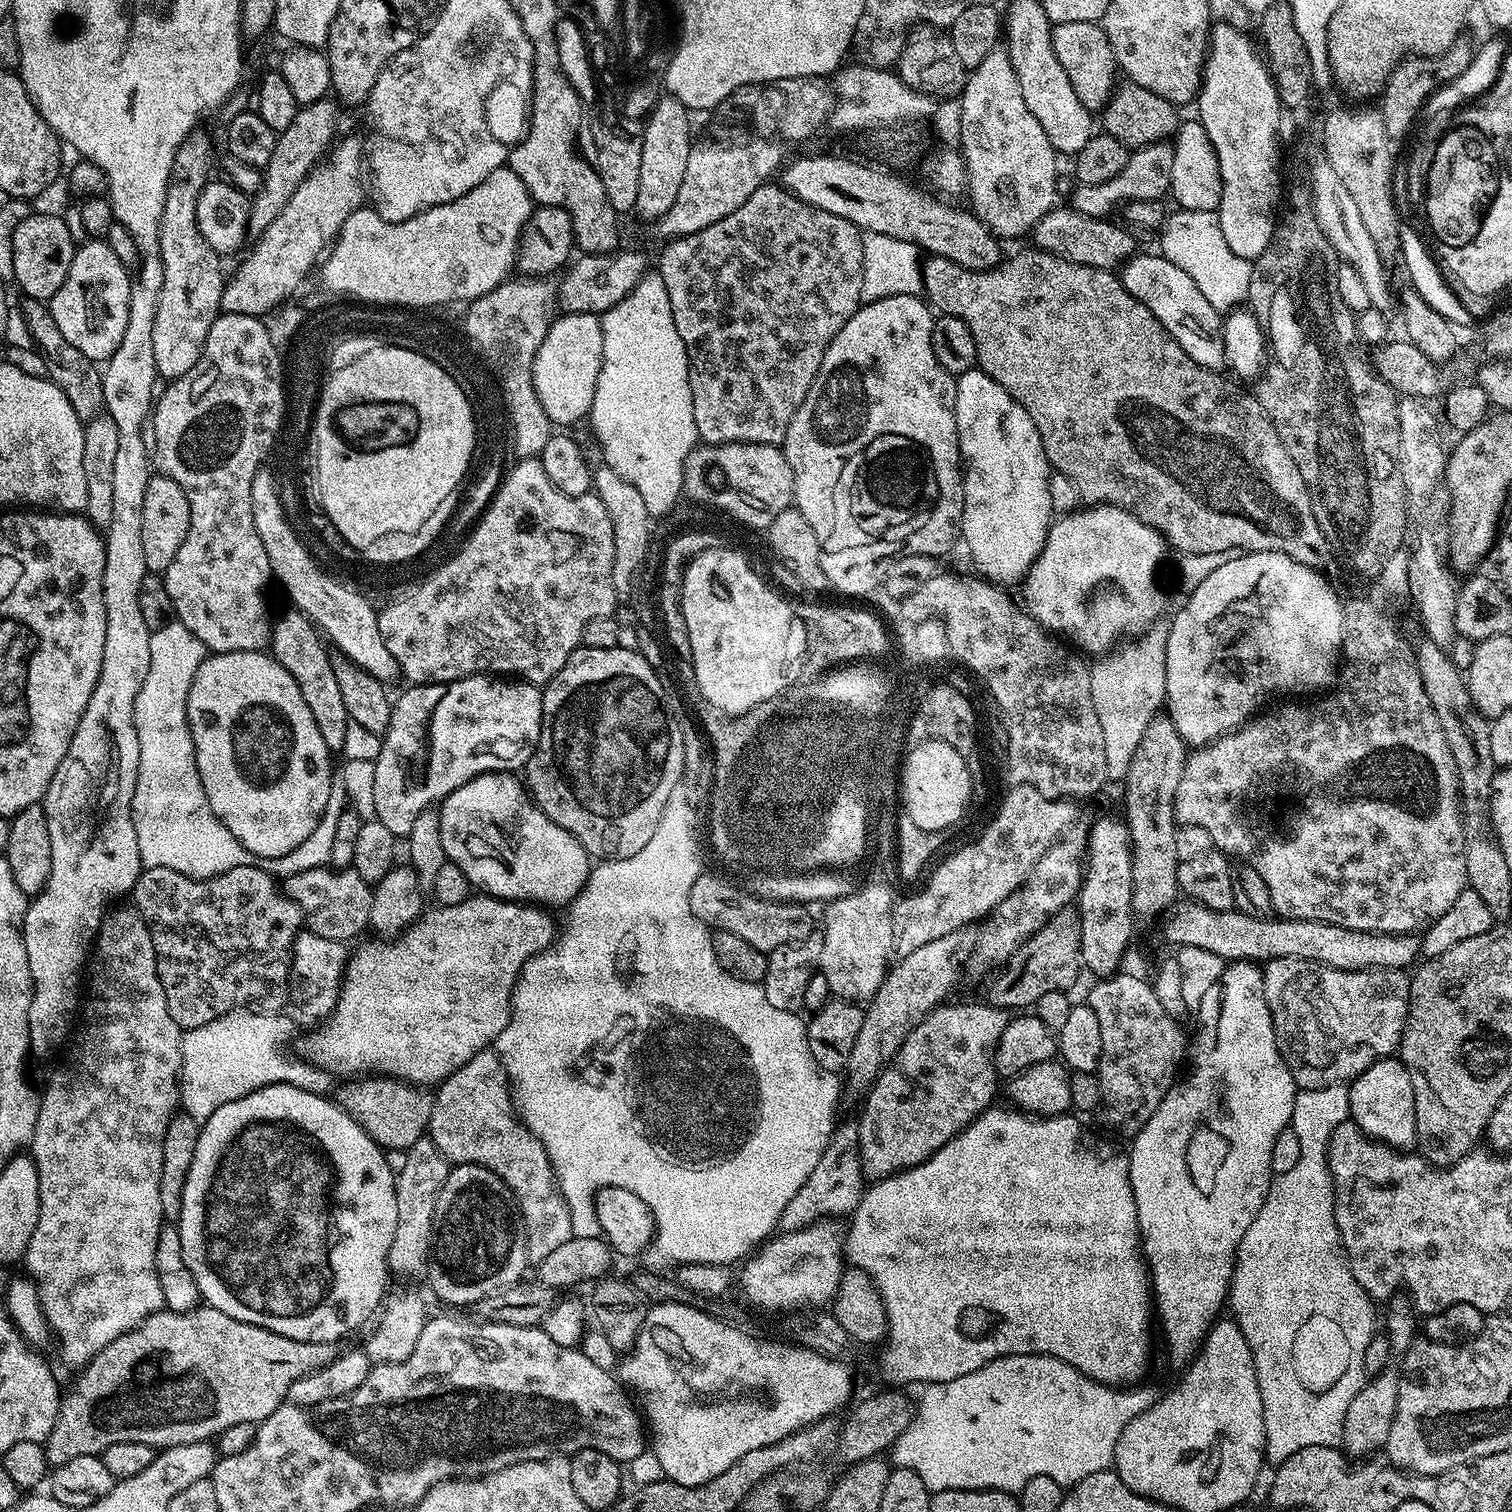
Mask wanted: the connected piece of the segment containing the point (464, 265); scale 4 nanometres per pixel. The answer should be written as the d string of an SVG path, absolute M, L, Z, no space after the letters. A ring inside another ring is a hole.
M507 166L494 170L494 174L490 174L490 178L486 178L486 182L474 186L474 190L470 190L470 194L462 194L462 198L452 200L446 206L428 208L425 212L420 212L406 222L397 224L386 222L371 207L362 206L354 214L350 214L350 218L346 218L346 222L340 227L339 236L336 237L330 251L323 257L322 263L319 265L318 276L326 282L329 293L345 292L346 295L357 301L362 296L366 298L372 296L372 300L408 300L408 304L433 304L440 300L452 300L452 296L470 296L477 299L482 294L486 294L504 283L509 279L511 272L508 271L513 271L516 268L516 251L520 245L520 235L526 222L532 217L533 207L532 195L526 190L522 178L518 178L518 174L514 174L514 170Z

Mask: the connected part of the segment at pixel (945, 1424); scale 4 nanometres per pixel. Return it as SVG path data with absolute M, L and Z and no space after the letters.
M1003 1356L997 1360L991 1360L986 1366L974 1370L970 1374L962 1374L962 1378L954 1378L950 1382L930 1384L923 1389L924 1397L918 1400L914 1408L914 1415L910 1426L896 1439L890 1449L890 1460L897 1468L914 1470L922 1482L926 1482L929 1492L935 1494L942 1490L980 1490L981 1488L993 1488L999 1492L1011 1492L1019 1494L1022 1486L1030 1482L1030 1478L1045 1476L1054 1478L1054 1482L1071 1486L1082 1482L1082 1478L1090 1478L1090 1474L1107 1472L1113 1467L1114 1446L1118 1446L1118 1438L1122 1438L1122 1430L1138 1414L1146 1411L1150 1405L1155 1404L1158 1396L1145 1386L1136 1386L1131 1390L1125 1390L1120 1386L1100 1384L1097 1380L1091 1380L1086 1374L1082 1374L1074 1366L1070 1366L1065 1360L1059 1360L1053 1356Z

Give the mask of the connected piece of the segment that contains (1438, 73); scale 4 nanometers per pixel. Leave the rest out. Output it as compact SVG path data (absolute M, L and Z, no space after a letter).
M1456 40L1454 46L1450 46L1450 50L1446 50L1441 56L1405 56L1392 71L1378 100L1378 111L1389 137L1396 138L1406 134L1408 136L1413 131L1413 125L1425 101L1431 99L1436 91L1458 78L1470 66L1474 48L1473 45L1468 45L1466 40Z

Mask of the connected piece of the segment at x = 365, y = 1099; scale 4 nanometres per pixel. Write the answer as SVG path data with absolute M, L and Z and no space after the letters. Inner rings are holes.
M372 1074L367 1078L349 1080L352 1080L349 1084L342 1085L340 1089L338 1089L339 1087L335 1089L337 1092L334 1092L334 1099L355 1118L358 1126L362 1126L362 1130L366 1130L366 1134L370 1134L370 1138L375 1144L379 1144L385 1150L391 1150L391 1148L407 1150L410 1146L414 1146L414 1142L418 1142L418 1138L425 1136L432 1113L433 1097L433 1093L427 1087L410 1084L406 1080L398 1080L395 1076L383 1074Z

